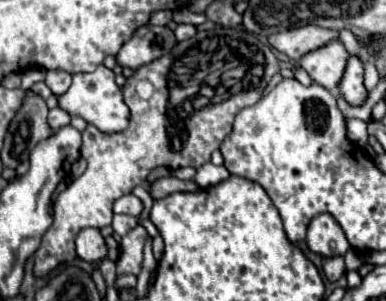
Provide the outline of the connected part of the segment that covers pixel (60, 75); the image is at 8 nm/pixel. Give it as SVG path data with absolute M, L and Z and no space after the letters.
M47 71L47 77L45 77L45 85L53 91L53 95L63 95L67 89L69 89L69 83L71 83L71 75L65 73L65 71Z

